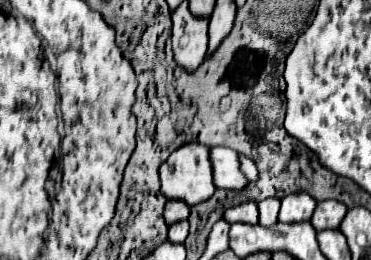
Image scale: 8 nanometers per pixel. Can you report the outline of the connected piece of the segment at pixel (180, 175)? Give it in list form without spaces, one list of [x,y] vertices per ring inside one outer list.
[[[183,144],[177,148],[159,168],[161,174],[161,192],[169,200],[181,200],[187,206],[195,206],[199,202],[205,202],[213,196],[215,184],[213,184],[213,164],[209,160],[209,148],[203,144]]]

